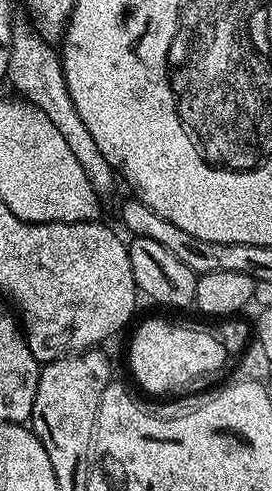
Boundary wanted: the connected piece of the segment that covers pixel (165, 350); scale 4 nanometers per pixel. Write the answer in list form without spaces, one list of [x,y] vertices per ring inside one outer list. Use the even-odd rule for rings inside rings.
[[[167,319],[145,320],[144,323],[141,324],[140,327],[137,328],[136,331],[132,333],[131,344],[129,344],[127,347],[127,363],[129,366],[131,366],[132,377],[135,378],[136,381],[139,382],[140,385],[143,386],[145,390],[152,391],[152,393],[155,394],[152,396],[155,396],[155,397],[163,397],[163,396],[166,396],[168,393],[178,392],[180,389],[183,389],[183,388],[178,389],[178,387],[185,386],[186,383],[190,381],[190,379],[195,379],[198,377],[198,375],[211,375],[214,373],[214,371],[221,370],[223,367],[223,362],[228,362],[228,359],[229,357],[225,353],[225,349],[221,345],[221,341],[210,330],[202,331],[202,329],[199,327],[182,327],[181,324],[170,323],[170,321]]]

